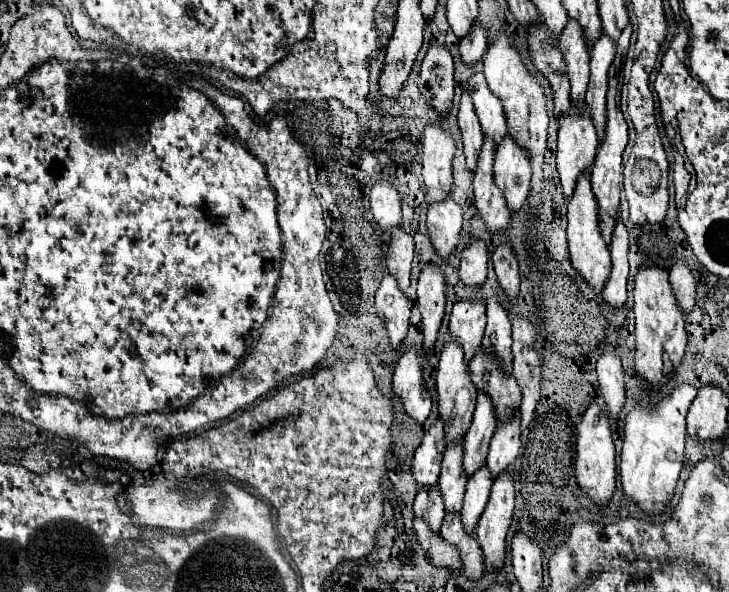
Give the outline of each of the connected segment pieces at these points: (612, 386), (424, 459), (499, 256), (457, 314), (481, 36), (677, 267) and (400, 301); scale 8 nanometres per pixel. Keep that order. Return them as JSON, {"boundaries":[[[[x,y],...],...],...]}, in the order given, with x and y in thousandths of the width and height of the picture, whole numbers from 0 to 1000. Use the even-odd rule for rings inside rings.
{"boundaries":[[[[829,595],[820,605],[818,628],[820,628],[823,666],[831,679],[834,703],[848,709],[848,699],[853,696],[856,679],[859,679],[859,672],[856,672],[856,628],[853,628],[850,605],[837,595]]],[[[598,709],[595,720],[582,733],[579,750],[568,764],[565,801],[573,824],[595,824],[601,818],[606,770],[609,770],[609,726],[606,713]]],[[[683,416],[675,429],[675,446],[686,486],[694,493],[700,510],[708,510],[711,486],[713,486],[713,456],[711,456],[708,432],[697,416]]],[[[642,507],[623,514],[620,534],[617,534],[617,571],[631,574],[631,588],[636,588],[636,608],[642,608],[642,615],[658,588],[658,578],[664,568],[664,551],[667,551],[667,517],[664,514],[650,514]]],[[[650,41],[645,61],[631,68],[631,98],[639,111],[647,111],[664,95],[664,88],[667,88],[667,51]]],[[[927,443],[919,453],[919,480],[936,530],[947,530],[955,507],[955,473],[938,443]]],[[[527,463],[521,486],[516,493],[513,517],[516,517],[519,537],[529,547],[538,591],[546,591],[560,561],[560,537],[562,537],[565,514],[535,463]]]]}

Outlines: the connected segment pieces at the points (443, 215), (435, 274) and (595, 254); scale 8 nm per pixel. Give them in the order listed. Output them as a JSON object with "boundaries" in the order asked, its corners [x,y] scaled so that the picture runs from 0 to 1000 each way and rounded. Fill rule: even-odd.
{"boundaries":[[[[620,334],[604,345],[593,345],[593,351],[587,355],[584,385],[598,429],[606,439],[615,439],[626,426],[631,409],[634,351]]],[[[587,446],[582,449],[576,470],[573,470],[573,520],[579,527],[579,564],[582,564],[582,598],[590,598],[595,591],[604,544],[609,534],[609,514],[612,514],[612,476],[601,449]]],[[[796,297],[787,331],[779,338],[779,422],[782,422],[782,446],[785,453],[815,486],[818,497],[826,493],[829,480],[834,476],[837,459],[837,426],[823,395],[823,372],[820,372],[820,345],[809,321],[809,297]]]]}

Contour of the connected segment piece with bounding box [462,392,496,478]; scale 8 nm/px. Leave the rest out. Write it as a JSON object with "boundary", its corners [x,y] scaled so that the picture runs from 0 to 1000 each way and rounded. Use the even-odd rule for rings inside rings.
{"boundary":[[[658,662],[647,720],[645,720],[642,733],[636,736],[634,787],[636,787],[639,807],[645,807],[653,794],[658,794],[664,787],[667,770],[669,770],[669,750],[672,750],[678,726],[680,726],[678,682],[667,662]]]}

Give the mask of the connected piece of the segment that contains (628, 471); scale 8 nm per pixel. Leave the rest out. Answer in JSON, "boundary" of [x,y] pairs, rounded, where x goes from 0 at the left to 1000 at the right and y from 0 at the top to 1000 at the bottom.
{"boundary":[[[936,649],[925,655],[919,669],[908,672],[894,696],[872,686],[856,709],[856,757],[850,777],[853,828],[889,872],[908,868],[925,838],[925,824],[938,784],[941,699],[952,672],[955,655]]]}

